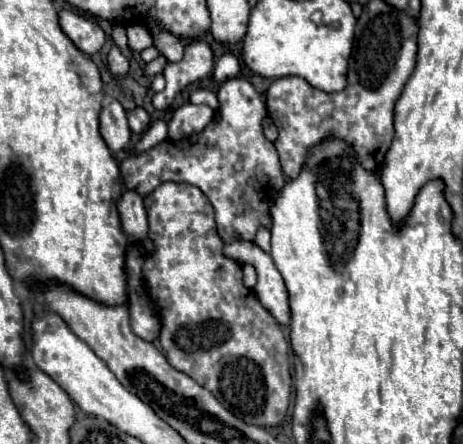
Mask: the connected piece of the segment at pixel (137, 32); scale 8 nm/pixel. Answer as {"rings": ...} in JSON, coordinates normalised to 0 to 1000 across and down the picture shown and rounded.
{"rings":[[[313,54],[274,59],[274,90],[279,90],[279,108],[292,117],[309,117],[313,108],[322,108],[330,99],[326,72]]]}

